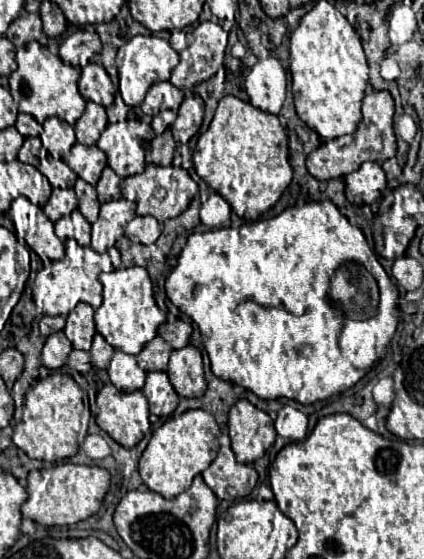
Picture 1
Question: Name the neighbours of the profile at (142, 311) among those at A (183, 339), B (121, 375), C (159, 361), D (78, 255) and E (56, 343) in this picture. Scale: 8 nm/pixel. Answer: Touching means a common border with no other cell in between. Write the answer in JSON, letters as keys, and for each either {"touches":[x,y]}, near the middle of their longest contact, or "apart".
{"A":{"touches":[160,325]},"B":{"touches":[124,352]},"C":{"touches":[145,344]},"D":{"touches":[102,285]},"E":"apart"}

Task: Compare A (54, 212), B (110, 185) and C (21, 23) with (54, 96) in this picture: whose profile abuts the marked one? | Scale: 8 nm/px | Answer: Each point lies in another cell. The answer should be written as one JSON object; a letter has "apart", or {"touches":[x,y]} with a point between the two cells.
{"A":"apart","B":"apart","C":{"touches":[29,41]}}

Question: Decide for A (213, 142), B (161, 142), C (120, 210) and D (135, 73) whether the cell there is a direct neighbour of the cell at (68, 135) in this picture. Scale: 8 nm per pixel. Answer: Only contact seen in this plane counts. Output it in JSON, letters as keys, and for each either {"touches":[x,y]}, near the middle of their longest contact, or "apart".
{"A":"apart","B":"apart","C":"apart","D":"apart"}

